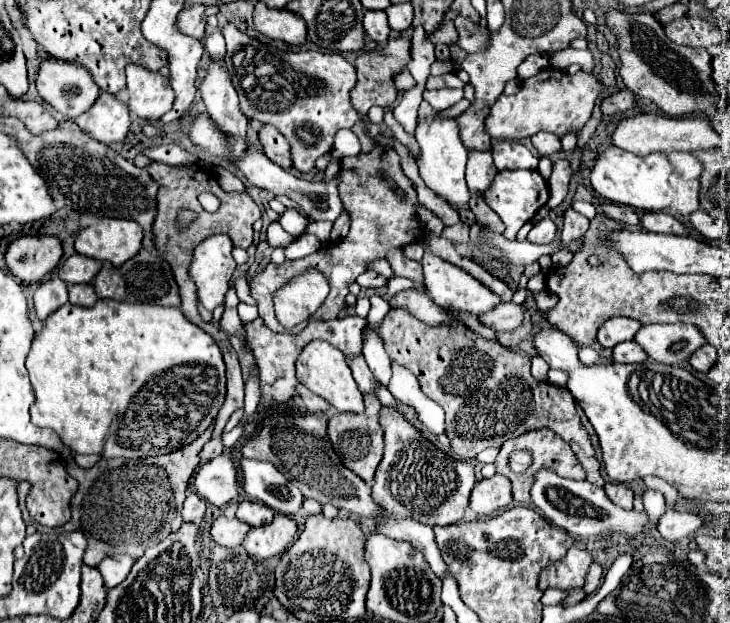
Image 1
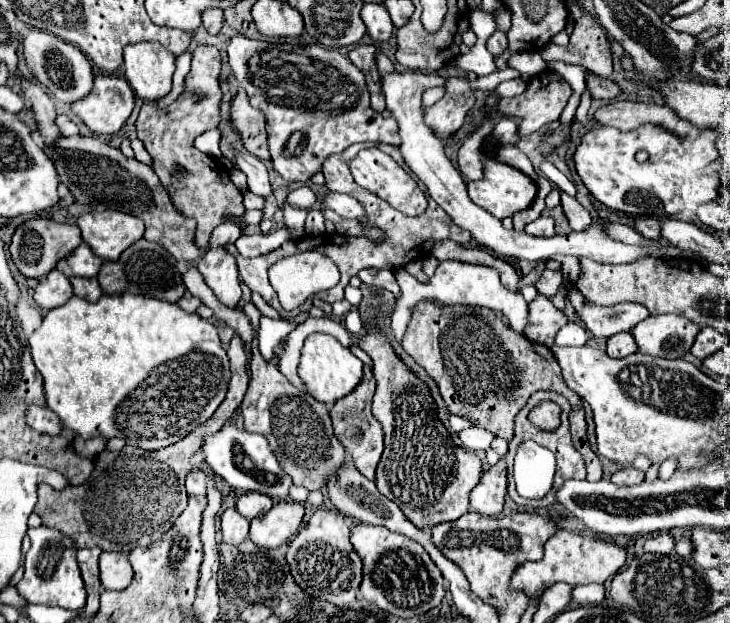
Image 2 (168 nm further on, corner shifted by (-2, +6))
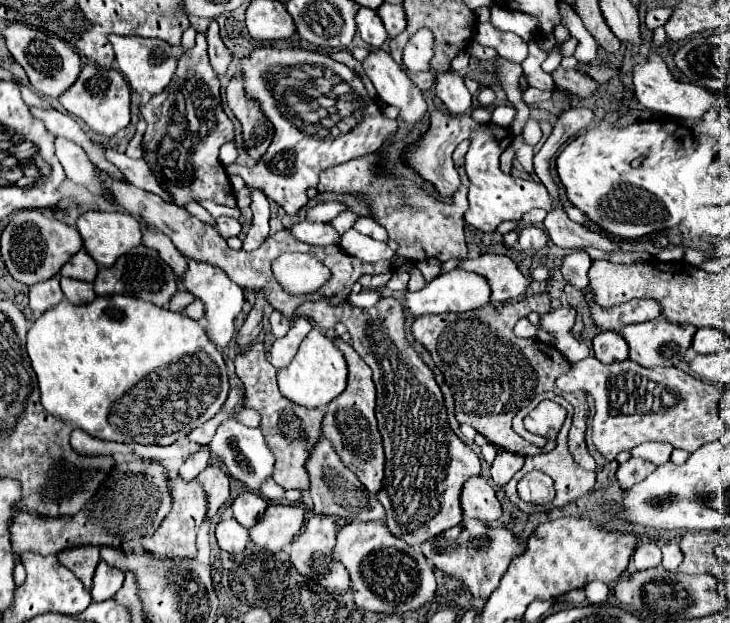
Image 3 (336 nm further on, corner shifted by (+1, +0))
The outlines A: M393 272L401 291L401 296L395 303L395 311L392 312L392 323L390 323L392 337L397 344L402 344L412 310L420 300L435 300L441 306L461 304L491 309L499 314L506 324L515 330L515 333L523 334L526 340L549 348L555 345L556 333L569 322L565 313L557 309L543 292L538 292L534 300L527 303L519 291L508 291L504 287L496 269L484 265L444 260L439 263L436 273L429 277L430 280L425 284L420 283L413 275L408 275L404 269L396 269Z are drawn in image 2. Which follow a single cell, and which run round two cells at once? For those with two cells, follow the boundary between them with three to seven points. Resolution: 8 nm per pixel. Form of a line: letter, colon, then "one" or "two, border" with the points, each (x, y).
A: two, border (527, 303), (526, 323), (522, 330), (523, 333)

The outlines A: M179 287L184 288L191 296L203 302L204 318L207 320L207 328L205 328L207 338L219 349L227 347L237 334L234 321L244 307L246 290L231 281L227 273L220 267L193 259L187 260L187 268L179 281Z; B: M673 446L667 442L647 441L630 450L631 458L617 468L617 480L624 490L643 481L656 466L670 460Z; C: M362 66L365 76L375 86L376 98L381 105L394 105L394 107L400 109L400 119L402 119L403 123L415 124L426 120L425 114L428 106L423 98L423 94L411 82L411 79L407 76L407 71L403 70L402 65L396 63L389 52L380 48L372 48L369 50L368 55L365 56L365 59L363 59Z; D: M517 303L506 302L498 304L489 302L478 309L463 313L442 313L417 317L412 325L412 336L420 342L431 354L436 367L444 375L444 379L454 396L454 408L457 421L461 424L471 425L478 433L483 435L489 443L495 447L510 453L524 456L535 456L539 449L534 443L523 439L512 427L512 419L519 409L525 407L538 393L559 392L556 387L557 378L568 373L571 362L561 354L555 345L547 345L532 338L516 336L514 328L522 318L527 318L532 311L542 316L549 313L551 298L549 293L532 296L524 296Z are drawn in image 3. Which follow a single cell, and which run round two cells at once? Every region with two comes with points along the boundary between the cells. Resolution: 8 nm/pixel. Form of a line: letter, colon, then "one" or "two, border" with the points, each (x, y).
A: one
B: two, border (632, 456), (638, 455), (647, 458), (655, 466)
C: one
D: one

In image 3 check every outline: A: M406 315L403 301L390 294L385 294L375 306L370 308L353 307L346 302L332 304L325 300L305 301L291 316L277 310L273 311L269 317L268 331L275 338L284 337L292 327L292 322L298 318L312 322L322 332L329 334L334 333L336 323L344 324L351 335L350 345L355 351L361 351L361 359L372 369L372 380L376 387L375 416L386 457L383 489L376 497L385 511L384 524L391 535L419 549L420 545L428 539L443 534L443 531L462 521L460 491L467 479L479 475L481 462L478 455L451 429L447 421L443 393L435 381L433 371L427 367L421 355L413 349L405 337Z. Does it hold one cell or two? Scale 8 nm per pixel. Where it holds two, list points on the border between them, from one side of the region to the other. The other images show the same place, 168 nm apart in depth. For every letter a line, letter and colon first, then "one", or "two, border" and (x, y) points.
A: one

